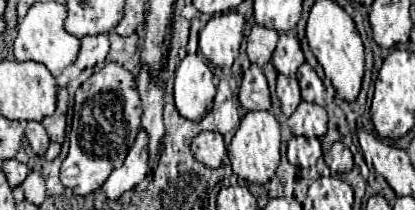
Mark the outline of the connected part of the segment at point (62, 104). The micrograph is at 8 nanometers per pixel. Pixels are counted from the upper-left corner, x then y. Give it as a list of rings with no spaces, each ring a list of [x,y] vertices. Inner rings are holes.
[[[65,87],[59,89],[57,95],[57,111],[51,117],[45,117],[41,121],[41,125],[45,127],[47,135],[51,141],[55,143],[63,143],[65,141],[65,125],[67,125],[67,105],[69,105],[69,93]]]

